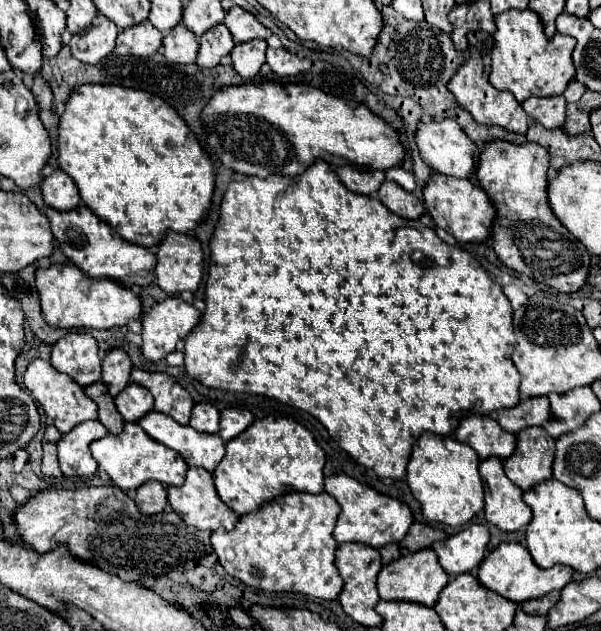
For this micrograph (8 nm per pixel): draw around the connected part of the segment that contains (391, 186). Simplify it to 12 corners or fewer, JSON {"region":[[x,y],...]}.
{"region":[[386,180],[380,202],[394,214],[418,220],[424,204],[396,182]]}

